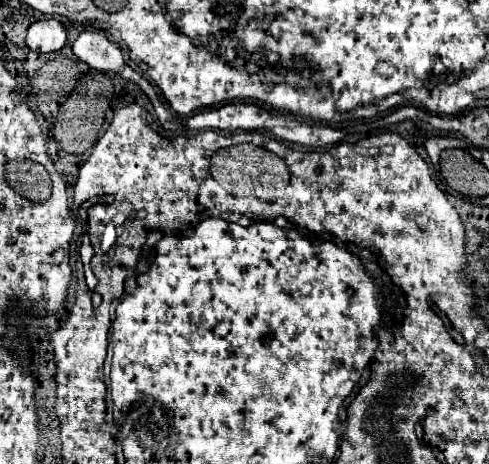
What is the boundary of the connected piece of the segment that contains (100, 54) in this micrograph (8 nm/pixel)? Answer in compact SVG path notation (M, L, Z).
M81 32L77 36L77 40L71 46L73 54L87 62L93 70L101 70L101 72L117 72L127 80L133 80L135 84L139 84L139 88L147 94L147 98L151 100L151 104L155 106L155 112L159 116L159 96L155 92L155 88L143 78L139 76L133 68L127 66L127 62L123 60L123 54L119 50L117 44L109 42L103 34L99 32Z

